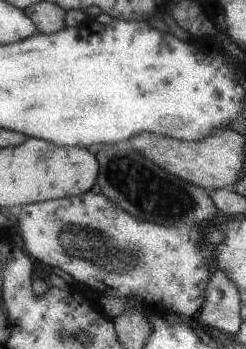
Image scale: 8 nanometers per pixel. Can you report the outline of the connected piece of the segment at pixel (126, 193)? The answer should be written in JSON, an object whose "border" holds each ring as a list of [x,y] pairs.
{"border":[[[127,141],[117,145],[101,145],[95,157],[97,161],[101,161],[101,177],[97,177],[101,193],[109,201],[113,201],[119,209],[127,211],[139,221],[179,227],[179,225],[193,225],[194,222],[207,223],[218,213],[206,189],[187,183],[161,169],[141,153],[137,153]]]}

